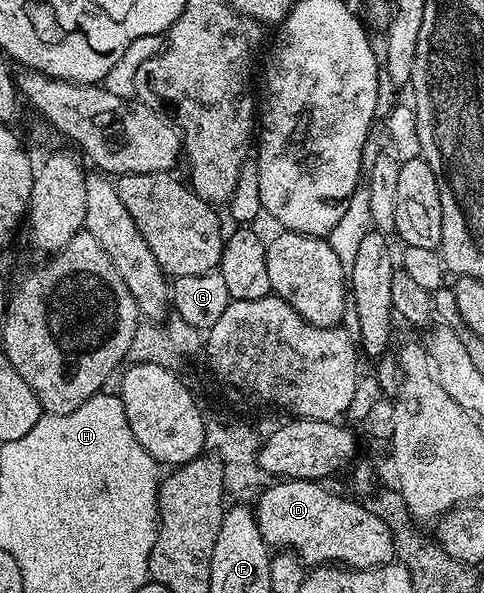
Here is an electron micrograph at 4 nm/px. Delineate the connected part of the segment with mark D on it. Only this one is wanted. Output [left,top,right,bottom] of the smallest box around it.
[255,480,395,569]

